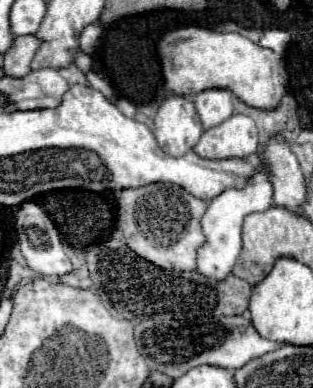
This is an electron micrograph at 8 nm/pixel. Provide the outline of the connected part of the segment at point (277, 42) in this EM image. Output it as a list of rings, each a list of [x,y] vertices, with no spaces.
[[[268,29],[268,31],[264,31],[264,35],[258,43],[276,53],[284,53],[290,43],[290,33],[286,29]]]

